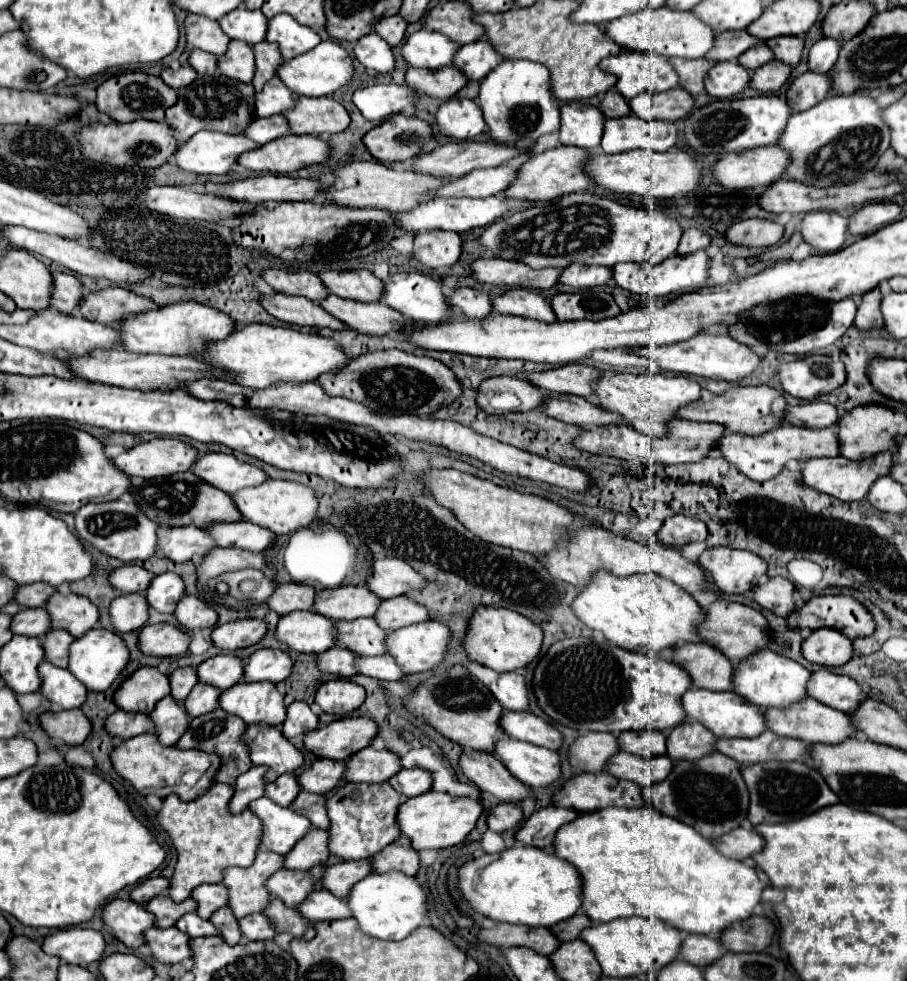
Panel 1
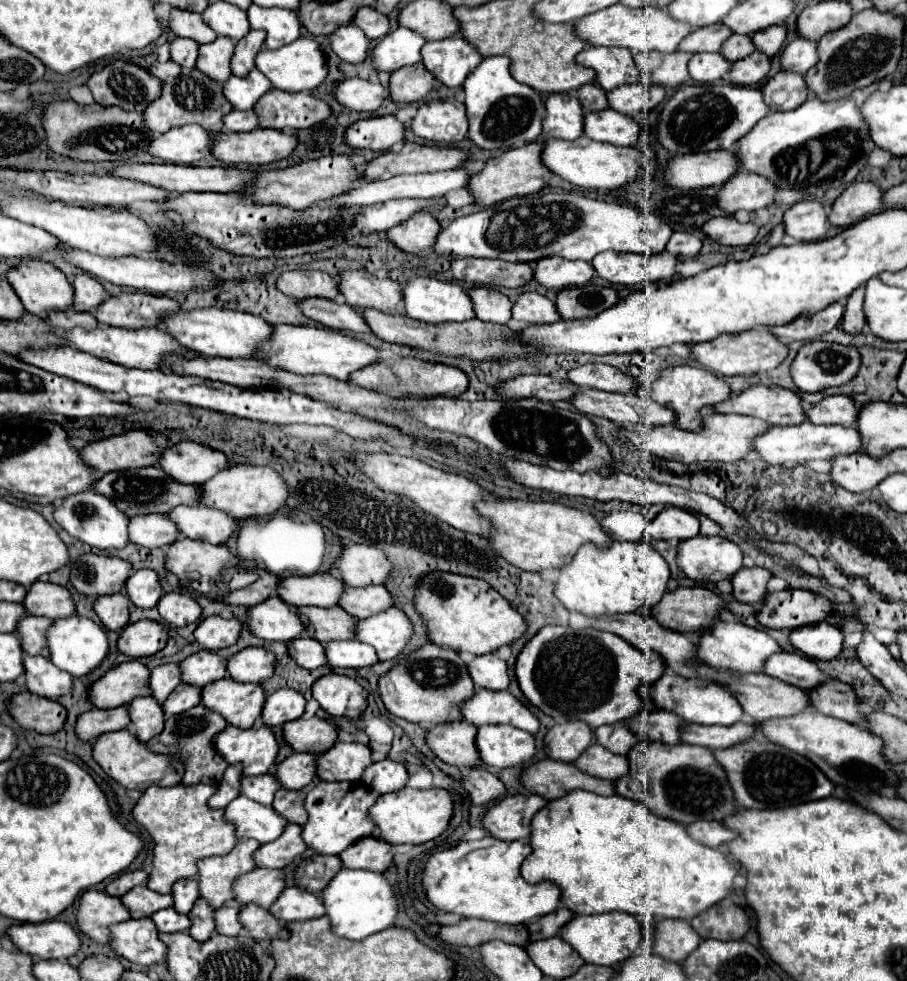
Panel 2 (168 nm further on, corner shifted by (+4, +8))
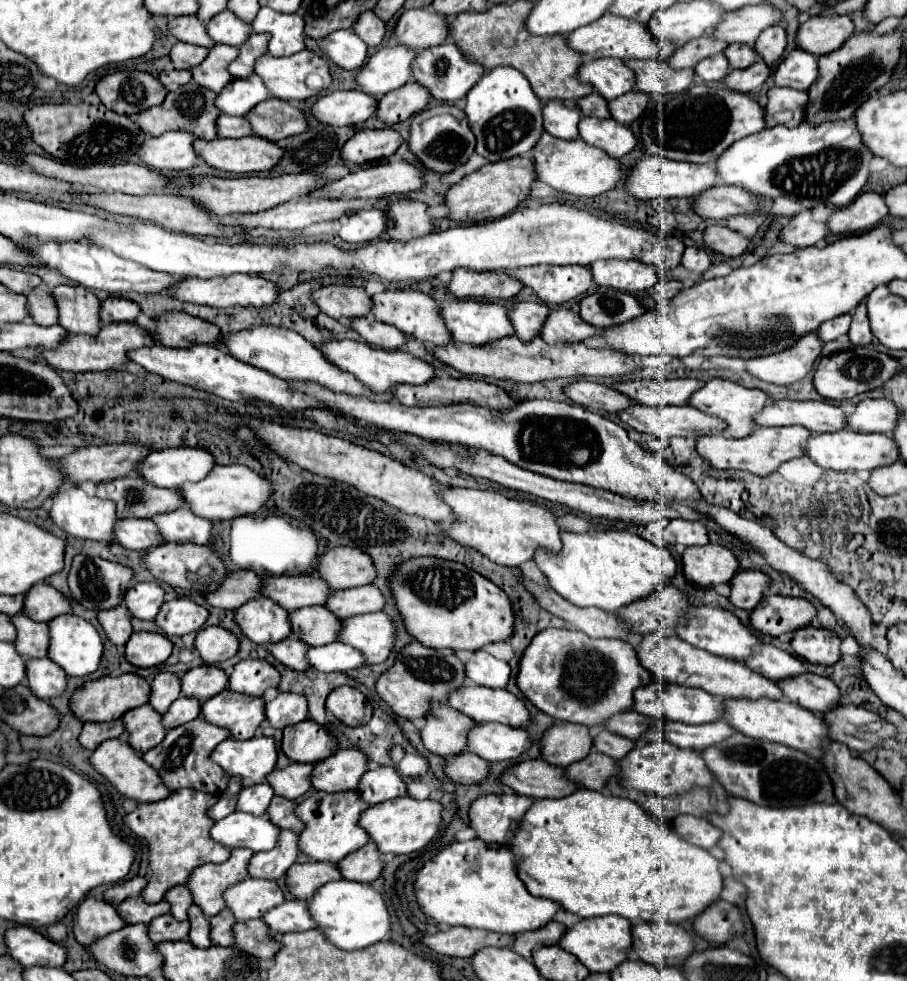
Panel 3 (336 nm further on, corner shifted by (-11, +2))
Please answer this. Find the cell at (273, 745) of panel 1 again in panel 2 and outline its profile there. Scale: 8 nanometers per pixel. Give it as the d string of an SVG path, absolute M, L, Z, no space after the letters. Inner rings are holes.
M227 726L221 734L215 736L215 750L229 764L241 762L245 776L257 776L267 774L275 766L279 742L269 726L261 726L257 730Z

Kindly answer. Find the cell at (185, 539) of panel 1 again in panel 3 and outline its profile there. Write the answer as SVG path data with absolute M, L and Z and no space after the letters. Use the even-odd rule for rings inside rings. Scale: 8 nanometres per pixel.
M126 518L116 524L116 544L128 548L128 550L138 550L144 552L152 546L158 546L164 542L150 520L136 520L136 518Z

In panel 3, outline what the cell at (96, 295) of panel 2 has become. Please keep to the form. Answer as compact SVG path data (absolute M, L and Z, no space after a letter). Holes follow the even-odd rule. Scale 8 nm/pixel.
M116 296L116 298L108 298L108 300L102 302L100 320L102 320L102 324L112 324L112 322L136 322L138 314L140 314L140 304Z

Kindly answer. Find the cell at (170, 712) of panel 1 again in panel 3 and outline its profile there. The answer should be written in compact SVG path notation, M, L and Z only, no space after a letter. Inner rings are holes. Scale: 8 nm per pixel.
M148 704L136 710L128 710L128 714L124 714L120 720L124 722L126 742L136 752L146 752L152 746L158 746L166 734L160 714L154 712Z

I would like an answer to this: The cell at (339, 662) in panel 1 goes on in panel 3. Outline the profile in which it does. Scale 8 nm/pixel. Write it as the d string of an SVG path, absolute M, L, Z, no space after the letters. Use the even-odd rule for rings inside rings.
M288 636L284 638L284 642L274 642L268 646L268 652L284 666L292 668L292 670L306 670L308 668L308 660L304 658L308 646L294 638L294 636Z

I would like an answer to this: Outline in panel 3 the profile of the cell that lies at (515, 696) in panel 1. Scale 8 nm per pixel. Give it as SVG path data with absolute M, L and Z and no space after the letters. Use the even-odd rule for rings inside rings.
M484 650L472 652L472 658L468 662L464 662L464 668L466 668L466 676L474 684L480 684L480 686L506 688L506 684L510 680L508 662L494 658Z

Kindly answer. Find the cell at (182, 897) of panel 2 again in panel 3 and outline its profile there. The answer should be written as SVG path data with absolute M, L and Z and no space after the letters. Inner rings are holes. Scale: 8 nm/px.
M174 886L164 894L164 900L170 904L170 914L176 920L186 920L188 918L188 906L192 906L192 896L186 886Z

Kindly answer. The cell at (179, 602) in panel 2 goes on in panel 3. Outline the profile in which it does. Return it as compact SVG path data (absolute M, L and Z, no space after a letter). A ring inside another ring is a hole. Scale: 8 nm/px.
M176 598L160 606L154 622L166 636L184 636L200 630L206 618L208 610L204 606L198 606L188 598Z

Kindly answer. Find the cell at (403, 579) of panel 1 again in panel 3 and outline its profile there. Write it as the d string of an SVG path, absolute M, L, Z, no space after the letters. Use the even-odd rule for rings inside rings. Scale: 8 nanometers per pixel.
M350 546L326 548L318 558L316 572L332 590L366 586L376 578L376 568L370 556Z

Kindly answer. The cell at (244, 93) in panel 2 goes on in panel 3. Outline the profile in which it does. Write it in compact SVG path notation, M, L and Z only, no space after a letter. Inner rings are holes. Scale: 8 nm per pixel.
M250 74L248 78L234 78L216 96L216 108L228 116L244 116L252 110L252 106L266 100L268 96L270 94L264 82L256 74Z

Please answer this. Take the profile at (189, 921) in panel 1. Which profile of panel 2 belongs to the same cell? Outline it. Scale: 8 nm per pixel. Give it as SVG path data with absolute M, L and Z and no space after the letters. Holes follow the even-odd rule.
M175 908L159 910L151 916L151 920L155 922L155 926L161 932L189 932L189 928L191 928L189 916L175 912Z

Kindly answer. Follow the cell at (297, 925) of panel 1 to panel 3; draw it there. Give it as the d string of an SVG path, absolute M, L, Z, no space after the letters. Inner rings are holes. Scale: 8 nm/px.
M248 920L248 922L236 922L232 926L234 934L234 946L258 960L270 960L276 952L274 940L270 938L270 930L262 920Z

